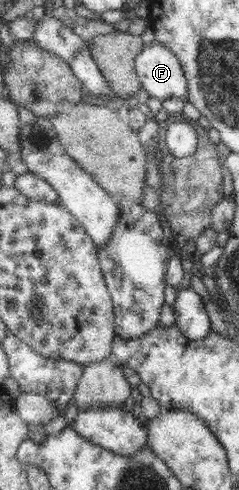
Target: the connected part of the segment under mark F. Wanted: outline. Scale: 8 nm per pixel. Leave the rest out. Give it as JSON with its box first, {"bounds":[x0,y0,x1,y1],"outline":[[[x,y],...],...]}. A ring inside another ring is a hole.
{"bounds":[136,43,189,102],"outline":[[[161,43],[145,44],[136,57],[140,82],[150,97],[159,101],[181,99],[189,102],[189,82],[181,61]]]}

